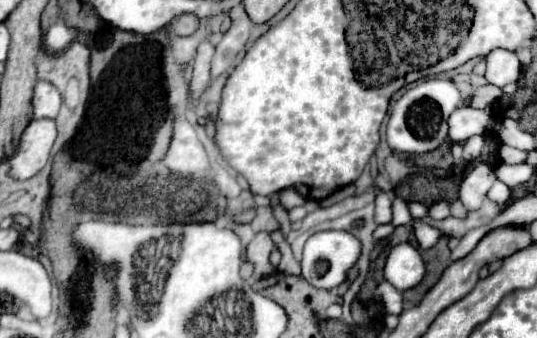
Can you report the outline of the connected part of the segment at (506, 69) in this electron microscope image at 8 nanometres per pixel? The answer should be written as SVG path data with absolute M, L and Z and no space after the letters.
M493 49L487 57L487 71L485 71L485 79L491 85L497 87L505 87L513 81L517 81L519 77L519 59L513 51L507 49Z

